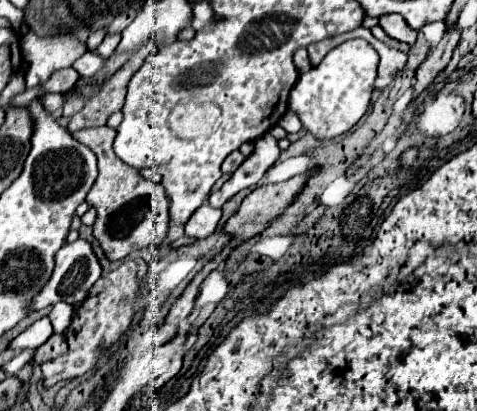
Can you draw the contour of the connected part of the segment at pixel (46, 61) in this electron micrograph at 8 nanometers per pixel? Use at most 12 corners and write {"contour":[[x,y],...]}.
{"contour":[[74,34],[38,38],[20,48],[26,88],[44,86],[86,52]]}

